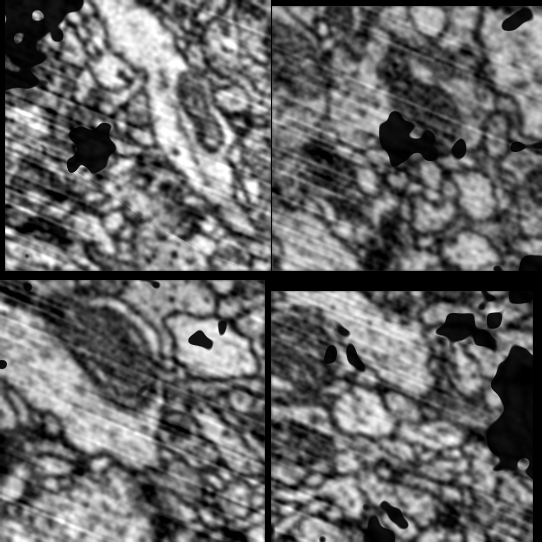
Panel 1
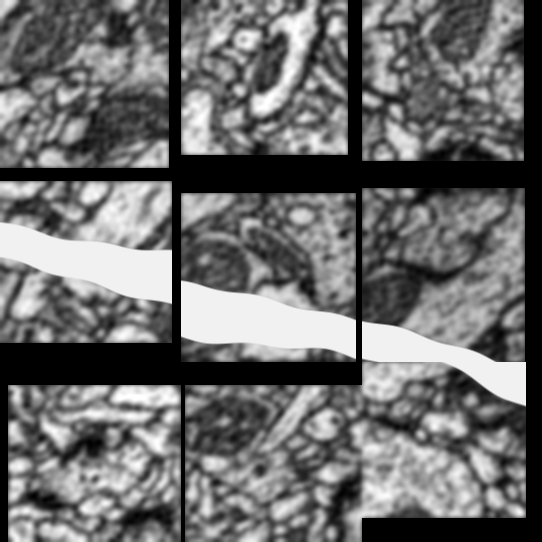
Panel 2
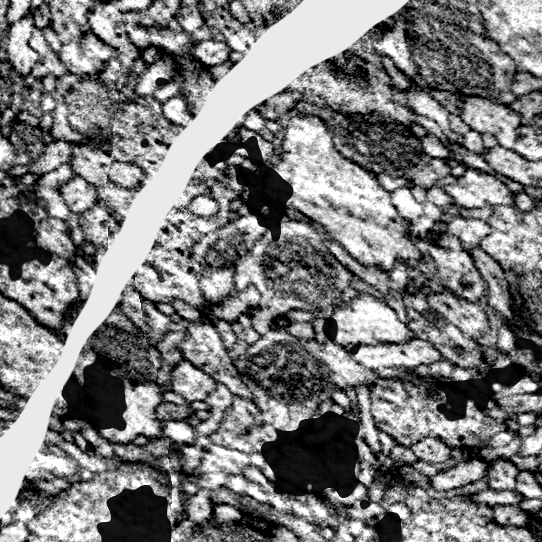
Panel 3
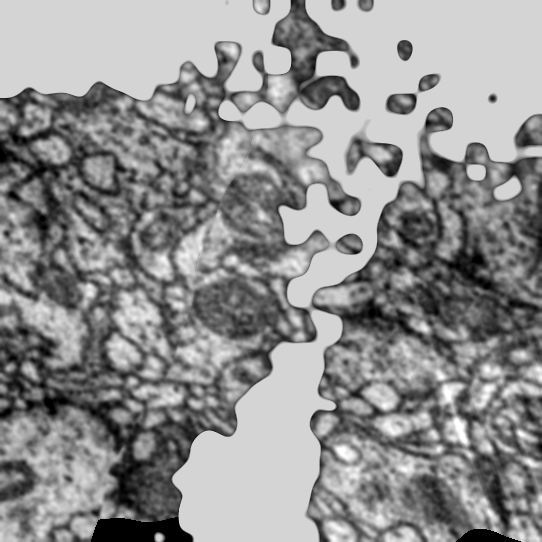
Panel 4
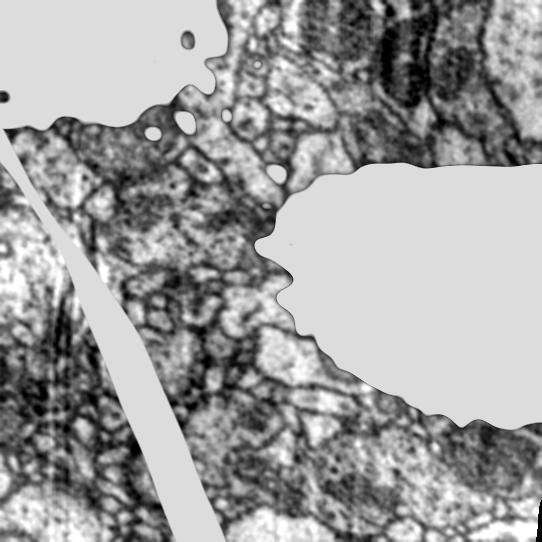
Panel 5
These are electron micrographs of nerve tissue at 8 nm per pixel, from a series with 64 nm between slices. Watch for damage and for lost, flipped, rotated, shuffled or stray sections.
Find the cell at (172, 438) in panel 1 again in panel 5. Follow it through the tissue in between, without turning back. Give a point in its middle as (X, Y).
(113, 417)

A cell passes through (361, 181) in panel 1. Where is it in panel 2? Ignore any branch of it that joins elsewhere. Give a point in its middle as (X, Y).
(77, 128)

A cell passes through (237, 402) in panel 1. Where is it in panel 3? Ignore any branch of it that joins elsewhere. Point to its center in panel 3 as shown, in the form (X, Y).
(244, 330)

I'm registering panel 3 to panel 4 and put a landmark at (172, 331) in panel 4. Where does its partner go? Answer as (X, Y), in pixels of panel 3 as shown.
(236, 355)

